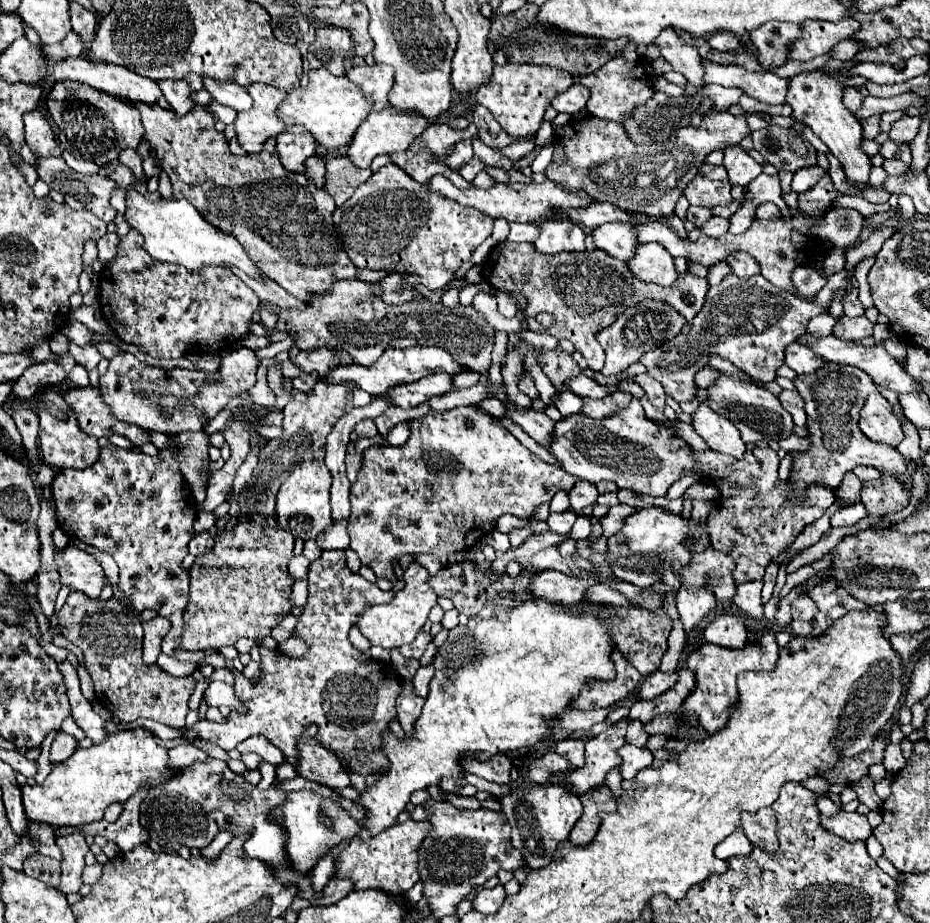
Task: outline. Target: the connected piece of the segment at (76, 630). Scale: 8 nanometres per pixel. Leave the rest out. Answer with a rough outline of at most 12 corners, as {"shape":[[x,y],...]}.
{"shape":[[81,591],[59,611],[97,701],[177,729],[197,681],[143,663],[137,613]]}

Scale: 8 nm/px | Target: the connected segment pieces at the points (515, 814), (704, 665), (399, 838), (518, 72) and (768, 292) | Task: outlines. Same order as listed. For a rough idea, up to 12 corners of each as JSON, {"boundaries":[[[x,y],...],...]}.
{"boundaries":[[[559,785],[513,789],[501,809],[531,869],[547,867],[583,813]],[[773,631],[745,649],[701,645],[687,657],[697,685],[683,709],[711,733],[729,721],[741,671],[769,671]],[[429,823],[353,839],[335,875],[355,891],[401,895],[417,879]],[[549,65],[495,67],[475,101],[513,137],[539,129],[575,79]],[[763,275],[709,287],[689,337],[641,363],[679,403],[713,355],[773,381],[785,347],[851,285],[805,301]]]}

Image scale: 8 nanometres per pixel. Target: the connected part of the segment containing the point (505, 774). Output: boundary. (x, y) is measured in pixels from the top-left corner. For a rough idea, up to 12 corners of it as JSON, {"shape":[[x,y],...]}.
{"shape":[[505,755],[479,763],[467,757],[461,765],[477,777],[509,785],[511,765]]}

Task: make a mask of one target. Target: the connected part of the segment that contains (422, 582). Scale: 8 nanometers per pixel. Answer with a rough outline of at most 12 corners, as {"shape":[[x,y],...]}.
{"shape":[[419,563],[403,573],[391,603],[369,607],[355,625],[371,645],[409,645],[437,595]]}

